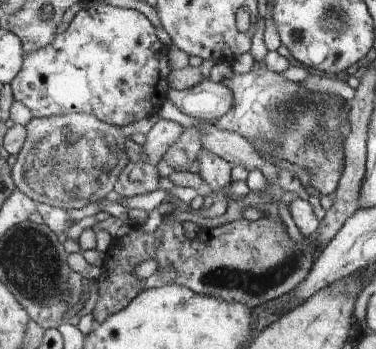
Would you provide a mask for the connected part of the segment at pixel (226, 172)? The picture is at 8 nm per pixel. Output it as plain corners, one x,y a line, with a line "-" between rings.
210,150
203,151
196,161
199,164
199,174
202,180
214,192
224,190
232,182
230,179
232,164
220,158
220,156
216,156
214,152
210,152

